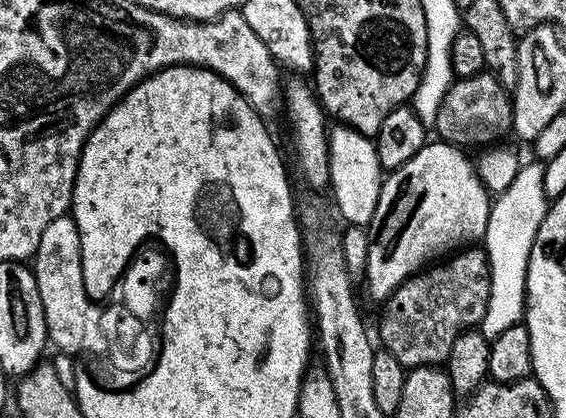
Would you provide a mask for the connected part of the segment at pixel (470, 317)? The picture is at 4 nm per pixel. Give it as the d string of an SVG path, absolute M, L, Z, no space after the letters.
M481 248L458 249L448 260L418 270L385 299L380 345L407 368L440 367L449 361L451 344L455 344L461 334L480 327L490 296L488 254Z

